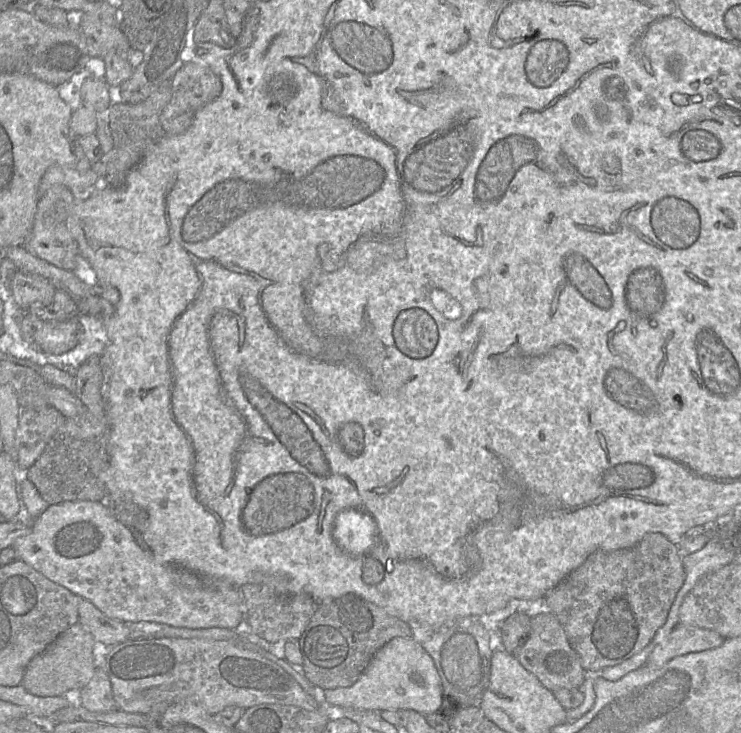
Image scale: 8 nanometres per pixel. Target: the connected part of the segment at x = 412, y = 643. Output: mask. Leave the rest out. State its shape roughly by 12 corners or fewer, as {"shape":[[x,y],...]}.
{"shape":[[394,637],[358,681],[326,702],[369,711],[437,712],[431,656]]}

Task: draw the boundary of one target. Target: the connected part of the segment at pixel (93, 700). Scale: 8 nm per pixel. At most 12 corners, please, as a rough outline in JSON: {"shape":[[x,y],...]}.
{"shape":[[105,664],[81,689],[92,712],[118,709]]}

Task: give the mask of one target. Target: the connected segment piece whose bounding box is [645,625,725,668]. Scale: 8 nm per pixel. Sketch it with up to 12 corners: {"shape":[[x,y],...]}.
{"shape":[[677,625],[645,665],[660,668],[677,656],[717,648],[713,630]]}

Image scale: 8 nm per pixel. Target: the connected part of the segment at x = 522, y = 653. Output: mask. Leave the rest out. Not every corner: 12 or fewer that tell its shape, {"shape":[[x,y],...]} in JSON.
{"shape":[[531,616],[516,654],[552,692],[586,671],[556,616]]}

